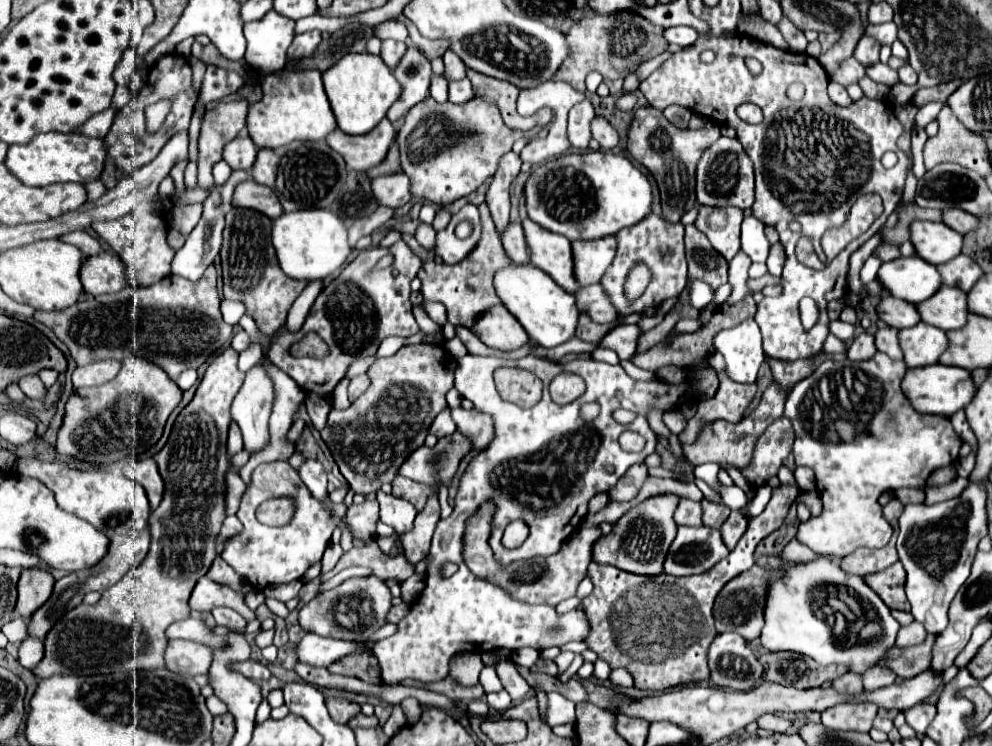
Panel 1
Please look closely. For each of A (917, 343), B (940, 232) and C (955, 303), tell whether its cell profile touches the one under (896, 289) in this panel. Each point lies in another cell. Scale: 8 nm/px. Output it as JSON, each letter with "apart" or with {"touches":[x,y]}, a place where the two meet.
{"A":"apart","B":{"touches":[926,260]},"C":{"touches":[929,297]}}

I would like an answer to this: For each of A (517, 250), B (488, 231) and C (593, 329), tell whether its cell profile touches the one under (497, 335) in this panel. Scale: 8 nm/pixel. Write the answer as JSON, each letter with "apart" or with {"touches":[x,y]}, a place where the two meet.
{"A":"apart","B":{"touches":[482,313]},"C":"apart"}

